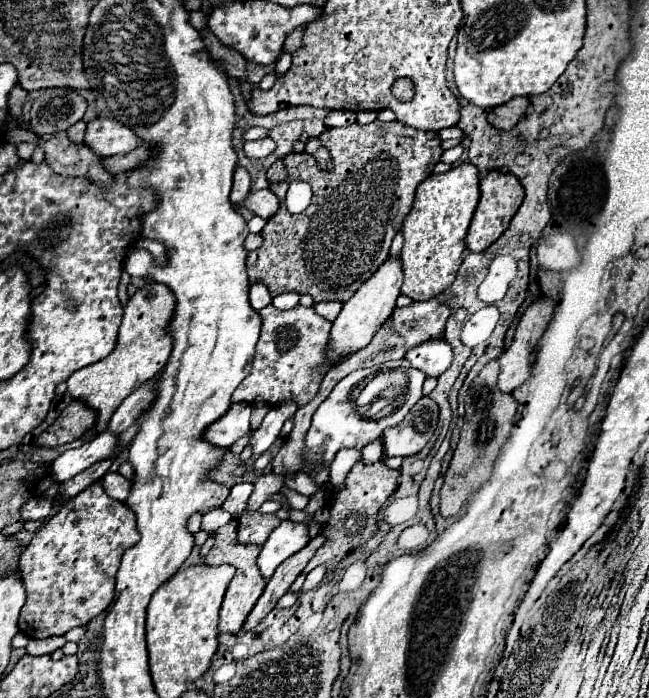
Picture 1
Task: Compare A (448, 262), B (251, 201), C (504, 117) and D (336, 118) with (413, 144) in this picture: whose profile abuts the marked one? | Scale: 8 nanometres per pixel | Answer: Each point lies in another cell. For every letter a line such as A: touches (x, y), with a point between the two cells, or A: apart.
A: touches (413, 200)
B: touches (278, 200)
C: apart
D: touches (341, 126)

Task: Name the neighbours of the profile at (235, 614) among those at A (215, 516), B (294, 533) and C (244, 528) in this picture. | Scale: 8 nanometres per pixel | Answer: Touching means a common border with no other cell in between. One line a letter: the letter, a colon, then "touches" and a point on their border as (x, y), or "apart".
A: touches (222, 527)
B: touches (257, 565)
C: touches (243, 543)

